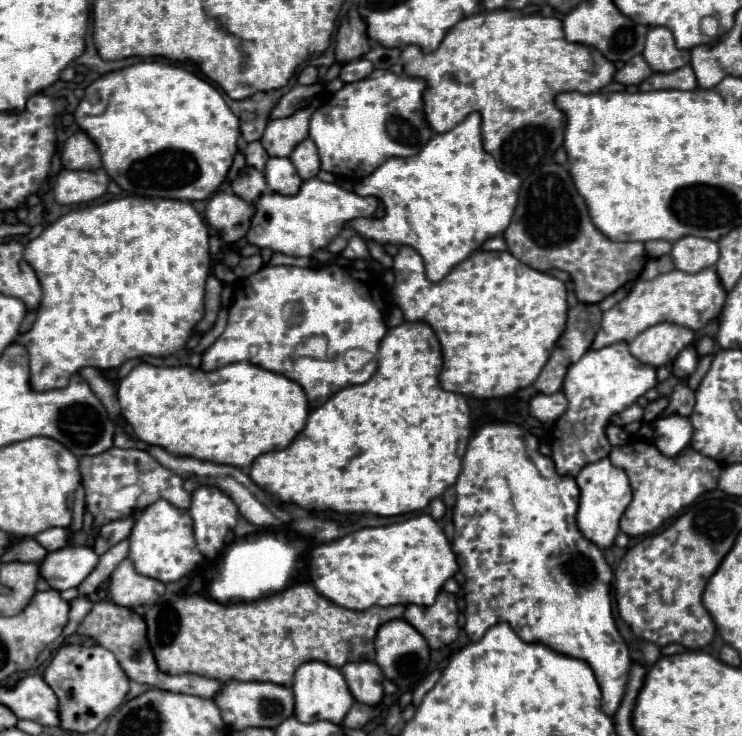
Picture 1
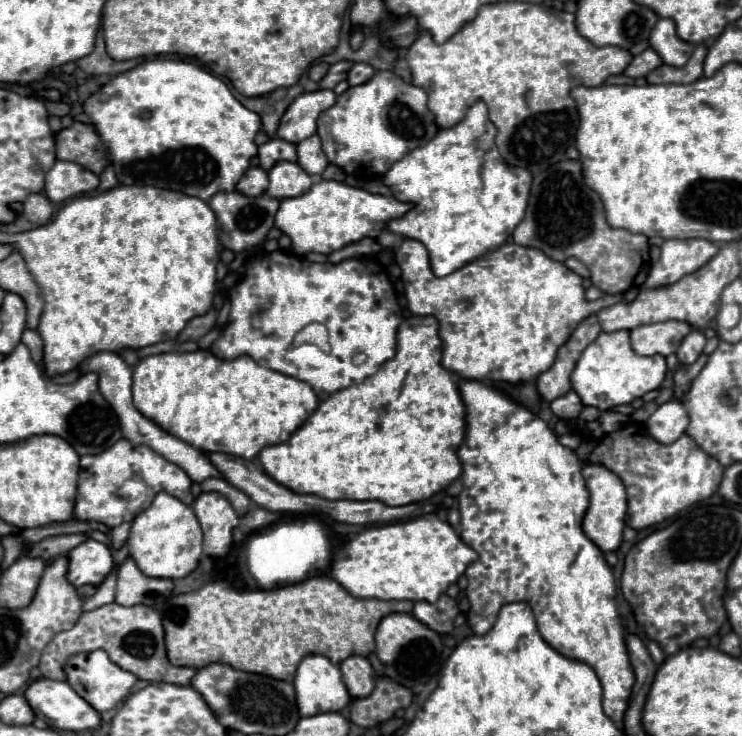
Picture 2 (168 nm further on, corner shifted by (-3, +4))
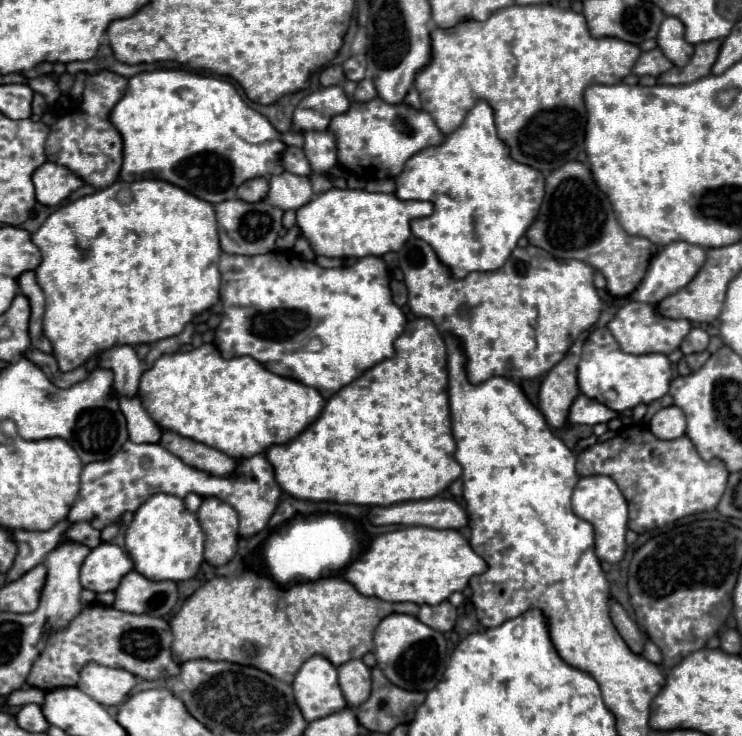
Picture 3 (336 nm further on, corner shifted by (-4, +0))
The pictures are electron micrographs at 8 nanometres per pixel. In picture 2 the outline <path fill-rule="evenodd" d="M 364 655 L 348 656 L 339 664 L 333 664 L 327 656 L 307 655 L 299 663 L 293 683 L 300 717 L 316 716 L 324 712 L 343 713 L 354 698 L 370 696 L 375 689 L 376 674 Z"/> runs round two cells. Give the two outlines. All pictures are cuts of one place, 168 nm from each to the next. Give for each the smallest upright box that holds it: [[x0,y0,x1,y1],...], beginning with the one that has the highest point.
[[293,654,352,717],[338,655,376,699]]

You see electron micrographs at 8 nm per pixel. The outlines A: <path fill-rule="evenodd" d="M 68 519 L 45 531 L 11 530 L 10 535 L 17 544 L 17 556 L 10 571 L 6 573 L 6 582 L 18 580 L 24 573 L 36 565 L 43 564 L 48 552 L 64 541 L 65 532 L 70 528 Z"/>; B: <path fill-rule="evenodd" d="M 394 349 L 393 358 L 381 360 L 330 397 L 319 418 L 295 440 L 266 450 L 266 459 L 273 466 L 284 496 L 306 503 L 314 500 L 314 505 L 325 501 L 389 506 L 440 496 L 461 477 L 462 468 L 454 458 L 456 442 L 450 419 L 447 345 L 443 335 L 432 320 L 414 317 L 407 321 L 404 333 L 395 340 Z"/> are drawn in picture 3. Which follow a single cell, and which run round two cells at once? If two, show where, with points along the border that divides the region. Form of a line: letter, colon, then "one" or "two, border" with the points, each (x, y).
A: one
B: one

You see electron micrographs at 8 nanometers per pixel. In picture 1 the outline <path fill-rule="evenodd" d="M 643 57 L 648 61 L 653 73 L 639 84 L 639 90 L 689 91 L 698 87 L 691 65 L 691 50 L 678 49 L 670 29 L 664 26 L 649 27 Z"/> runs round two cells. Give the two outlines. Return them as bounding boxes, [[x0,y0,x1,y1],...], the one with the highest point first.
[[643,26,691,73],[639,65,698,92]]

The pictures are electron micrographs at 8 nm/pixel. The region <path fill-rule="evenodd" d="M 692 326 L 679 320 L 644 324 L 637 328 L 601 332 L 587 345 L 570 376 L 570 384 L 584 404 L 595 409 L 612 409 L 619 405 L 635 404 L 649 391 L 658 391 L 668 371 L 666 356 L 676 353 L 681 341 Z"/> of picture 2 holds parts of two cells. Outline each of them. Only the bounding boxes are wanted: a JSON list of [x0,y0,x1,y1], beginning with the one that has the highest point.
[[630,320,692,357],[570,331,668,409]]

